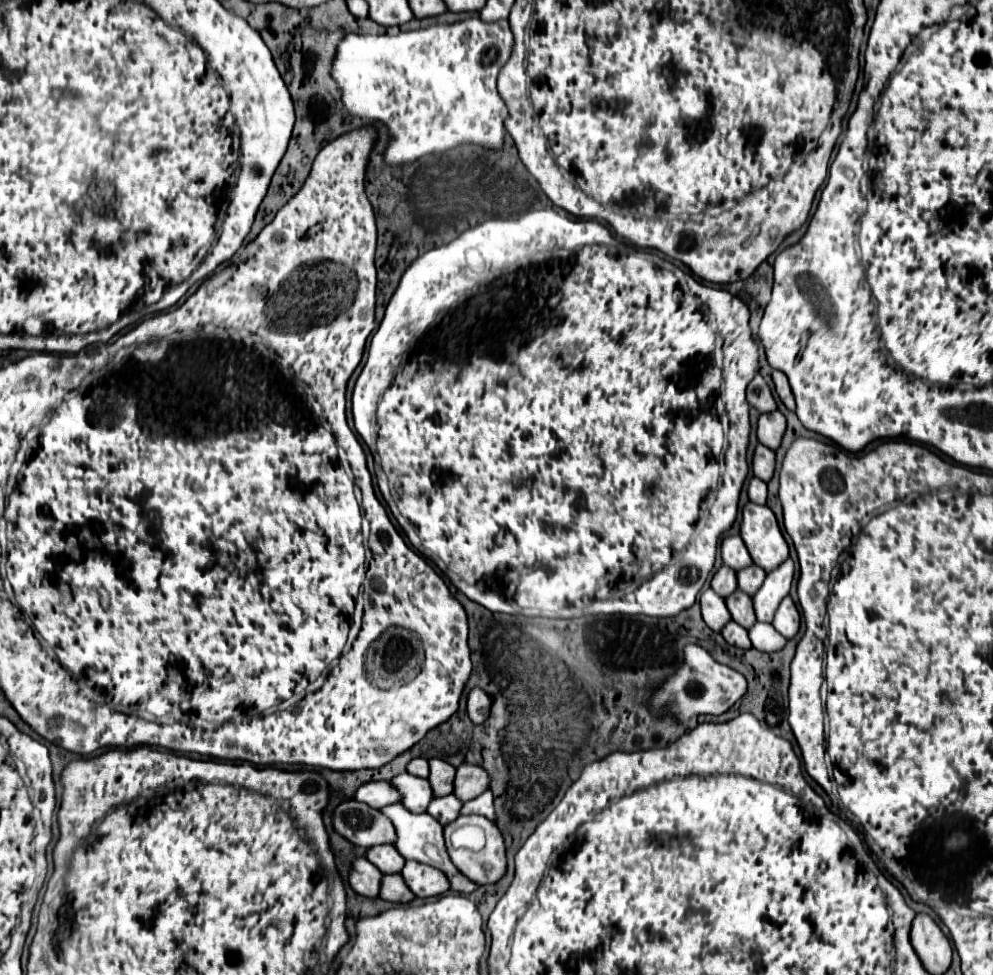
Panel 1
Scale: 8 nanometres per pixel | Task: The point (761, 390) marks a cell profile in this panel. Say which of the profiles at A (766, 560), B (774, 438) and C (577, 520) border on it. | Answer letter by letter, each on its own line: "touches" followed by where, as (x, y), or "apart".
A: apart
B: touches (767, 411)
C: touches (746, 387)

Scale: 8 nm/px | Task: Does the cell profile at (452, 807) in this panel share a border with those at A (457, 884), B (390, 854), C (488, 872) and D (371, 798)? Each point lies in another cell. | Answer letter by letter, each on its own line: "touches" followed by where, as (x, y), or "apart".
A: touches (434, 817)
B: apart
C: touches (452, 821)
D: apart

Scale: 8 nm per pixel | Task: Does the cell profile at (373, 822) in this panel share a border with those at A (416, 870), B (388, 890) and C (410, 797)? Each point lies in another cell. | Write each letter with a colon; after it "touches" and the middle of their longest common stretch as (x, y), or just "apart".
A: apart
B: apart
C: apart

